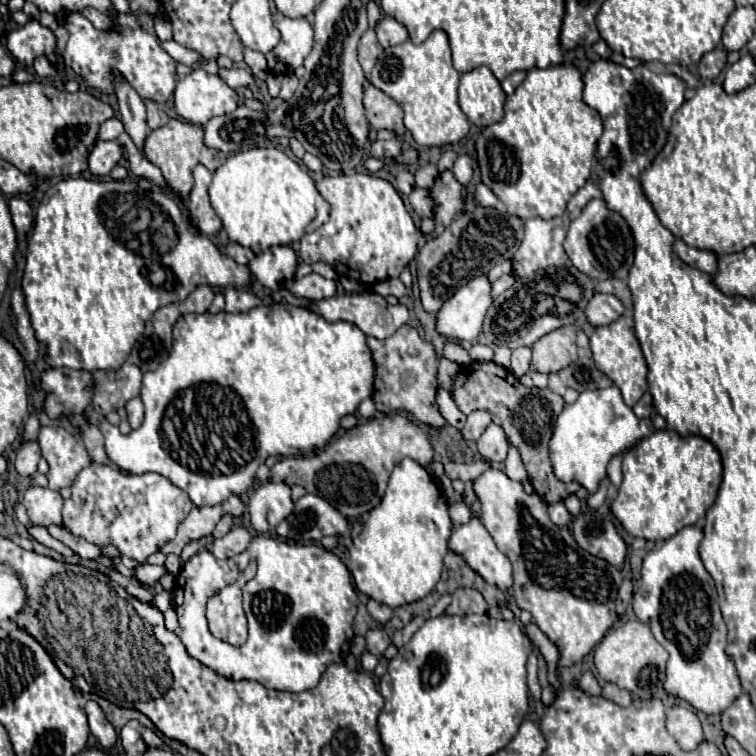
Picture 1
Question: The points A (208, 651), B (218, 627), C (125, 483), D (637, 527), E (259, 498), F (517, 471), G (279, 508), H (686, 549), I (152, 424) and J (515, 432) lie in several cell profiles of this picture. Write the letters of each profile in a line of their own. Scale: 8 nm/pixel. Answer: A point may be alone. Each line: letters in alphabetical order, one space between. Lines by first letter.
A
B
C
D
E G
F
H
I
J

